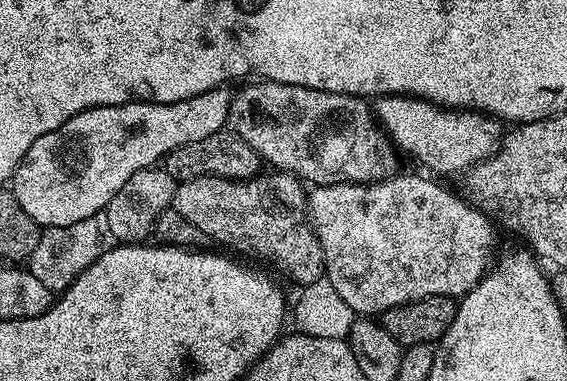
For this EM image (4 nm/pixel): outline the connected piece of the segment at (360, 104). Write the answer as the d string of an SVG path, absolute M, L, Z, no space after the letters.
M249 81L245 85L233 96L228 126L233 134L247 141L270 168L287 171L306 184L318 187L336 183L380 183L382 179L398 174L398 152L389 136L381 130L374 108L370 104L368 107L364 98L268 81Z

